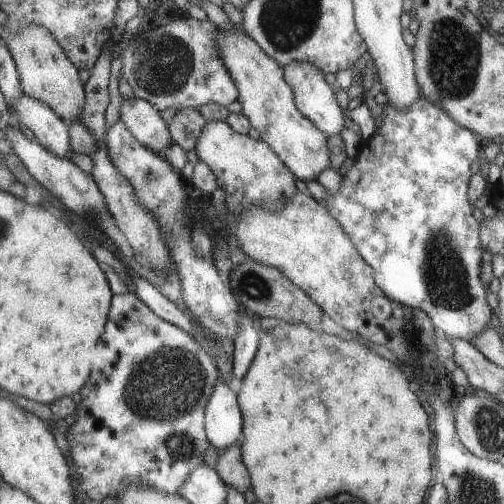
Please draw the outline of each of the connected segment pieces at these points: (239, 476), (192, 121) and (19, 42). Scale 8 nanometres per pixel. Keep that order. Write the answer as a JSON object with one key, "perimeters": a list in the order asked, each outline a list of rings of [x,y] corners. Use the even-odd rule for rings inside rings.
{"perimeters":[[[[239,440],[227,448],[221,448],[214,464],[214,472],[227,486],[239,490],[241,494],[250,488],[249,474],[242,464]]],[[[195,108],[182,109],[173,116],[168,125],[170,140],[178,145],[183,152],[193,149],[201,128],[205,125],[203,116]]],[[[27,24],[25,28],[11,32],[9,28],[3,28],[1,37],[6,41],[9,50],[16,59],[17,69],[20,71],[22,88],[25,94],[39,98],[53,106],[53,110],[61,118],[78,119],[85,109],[85,84],[80,78],[80,71],[65,53],[61,44],[45,26],[39,24]]]]}

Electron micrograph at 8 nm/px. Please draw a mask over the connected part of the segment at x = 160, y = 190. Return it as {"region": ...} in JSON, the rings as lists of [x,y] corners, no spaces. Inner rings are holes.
{"region":[[[119,119],[118,122],[108,129],[107,143],[113,162],[121,168],[121,174],[131,178],[133,190],[136,191],[137,198],[141,200],[141,206],[156,219],[156,224],[168,250],[170,265],[177,270],[177,276],[179,276],[179,282],[181,282],[181,298],[183,298],[183,302],[187,306],[187,313],[192,316],[195,323],[202,326],[203,330],[214,338],[230,338],[232,340],[237,338],[238,321],[241,318],[245,318],[246,310],[240,306],[235,296],[228,289],[227,284],[224,283],[223,278],[216,270],[213,261],[208,258],[201,258],[193,250],[192,238],[189,238],[189,230],[187,230],[187,222],[190,222],[190,220],[187,220],[187,216],[183,212],[187,190],[183,190],[179,172],[175,172],[175,169],[171,168],[163,160],[163,157],[159,158],[157,153],[147,152],[147,148],[143,148],[143,144],[137,142],[135,136],[129,131],[127,124],[123,120]]]}

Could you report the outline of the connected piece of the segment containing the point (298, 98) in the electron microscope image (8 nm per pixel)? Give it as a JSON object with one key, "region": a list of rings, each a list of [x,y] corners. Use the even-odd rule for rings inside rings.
{"region":[[[291,62],[283,68],[284,79],[287,80],[288,86],[295,96],[295,104],[300,114],[304,115],[313,126],[323,134],[333,137],[339,135],[343,130],[343,116],[341,109],[337,105],[335,94],[331,90],[331,85],[325,82],[324,74],[319,72],[317,68],[311,66],[309,62]]]}

